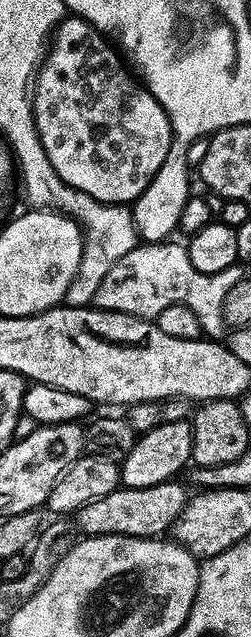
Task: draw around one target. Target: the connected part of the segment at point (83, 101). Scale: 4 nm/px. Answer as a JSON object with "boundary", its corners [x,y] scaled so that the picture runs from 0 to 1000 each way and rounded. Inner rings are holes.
{"boundary":[[[271,25],[251,30],[251,36],[235,39],[235,46],[199,61],[187,89],[175,91],[167,104],[155,105],[155,115],[131,130],[131,165],[147,207],[163,214],[163,226],[179,232],[179,239],[195,245],[195,257],[211,257],[211,264],[227,267],[227,276],[243,276],[243,283],[259,289],[275,289],[275,295],[291,295],[307,301],[339,301],[339,308],[371,308],[371,314],[390,317],[422,317],[462,323],[534,320],[610,289],[614,278],[657,259],[657,248],[681,234],[689,215],[681,185],[657,176],[657,170],[641,170],[633,159],[594,146],[582,135],[546,127],[542,118],[510,108],[498,97],[498,105],[490,105],[486,96],[494,97],[494,93],[482,89],[478,80],[430,61],[414,60],[375,41],[359,41],[335,28]]]}

